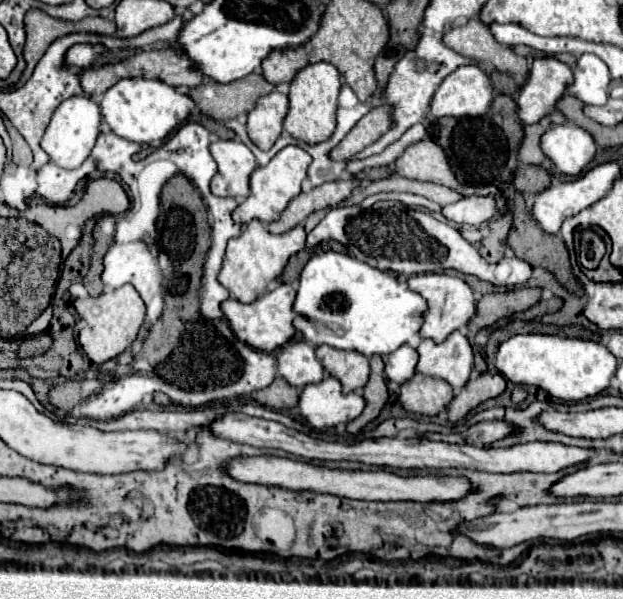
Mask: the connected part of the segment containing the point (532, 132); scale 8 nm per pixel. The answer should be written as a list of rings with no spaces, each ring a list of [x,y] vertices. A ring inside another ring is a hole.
[[[555,111],[545,115],[537,125],[525,125],[525,139],[519,149],[521,163],[525,165],[543,165],[547,161],[547,155],[541,151],[541,135],[555,125]]]

